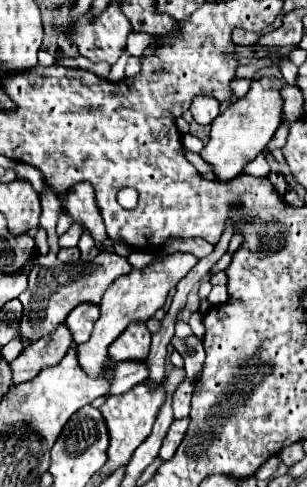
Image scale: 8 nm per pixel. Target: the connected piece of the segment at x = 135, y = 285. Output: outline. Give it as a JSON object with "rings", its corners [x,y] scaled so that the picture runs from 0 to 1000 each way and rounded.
{"rings":[[[573,517],[573,522],[534,526],[534,530],[508,530],[469,554],[430,554],[423,563],[371,575],[371,583],[358,583],[358,591],[332,608],[326,653],[306,665],[293,698],[274,702],[267,710],[254,710],[254,719],[248,719],[261,756],[293,776],[332,772],[345,760],[345,739],[352,739],[352,710],[417,674],[417,665],[476,661],[482,653],[495,653],[502,641],[534,628],[547,600],[586,579],[586,571],[599,571],[638,546],[638,538],[645,538],[638,526]]]}

